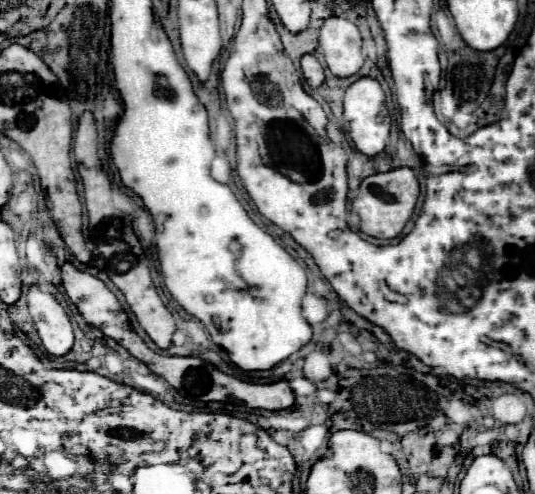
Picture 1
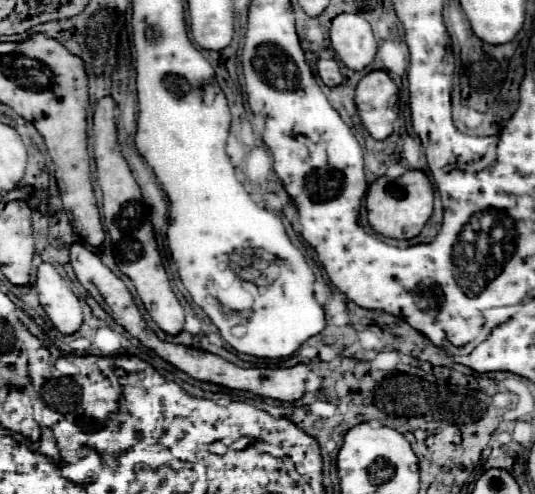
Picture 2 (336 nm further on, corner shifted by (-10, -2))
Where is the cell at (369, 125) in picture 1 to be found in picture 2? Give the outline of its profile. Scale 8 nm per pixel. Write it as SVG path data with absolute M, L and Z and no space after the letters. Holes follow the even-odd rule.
M371 71L359 81L355 103L373 139L381 141L393 133L393 123L397 119L397 85L385 71Z

